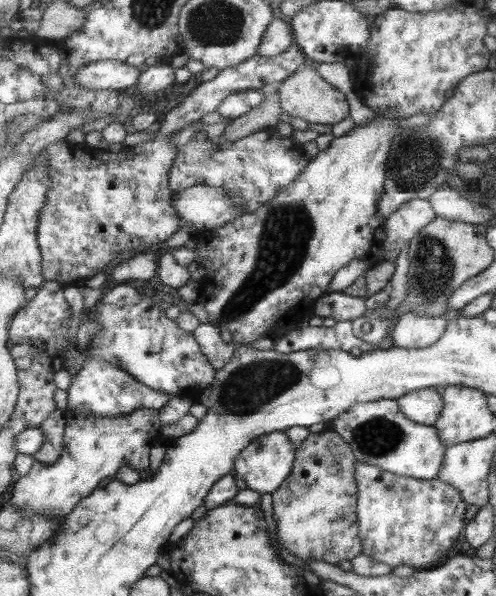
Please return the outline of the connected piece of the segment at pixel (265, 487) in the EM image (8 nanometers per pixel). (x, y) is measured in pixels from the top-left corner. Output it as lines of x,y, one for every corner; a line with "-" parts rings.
273,432
254,439
239,455
236,473
248,488
262,494
275,494
283,483
294,473
294,464
298,452
297,445
285,432

